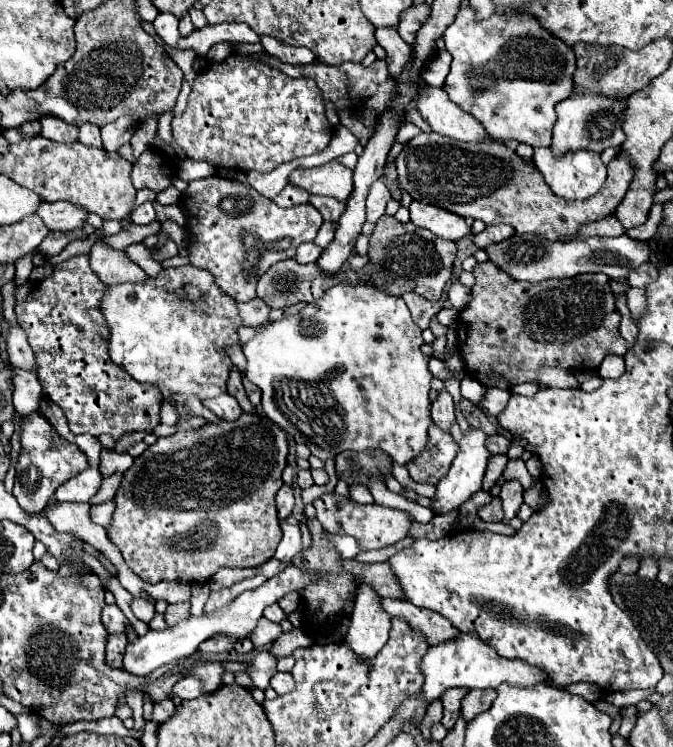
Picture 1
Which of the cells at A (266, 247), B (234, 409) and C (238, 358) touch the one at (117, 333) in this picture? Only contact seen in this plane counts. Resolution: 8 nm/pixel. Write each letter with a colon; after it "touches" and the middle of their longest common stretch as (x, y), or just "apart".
A: touches (214, 281)
B: touches (213, 397)
C: touches (228, 354)

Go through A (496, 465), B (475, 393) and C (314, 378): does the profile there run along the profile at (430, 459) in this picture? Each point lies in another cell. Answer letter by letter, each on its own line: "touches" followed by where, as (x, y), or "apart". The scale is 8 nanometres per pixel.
A: apart
B: apart
C: touches (424, 444)

